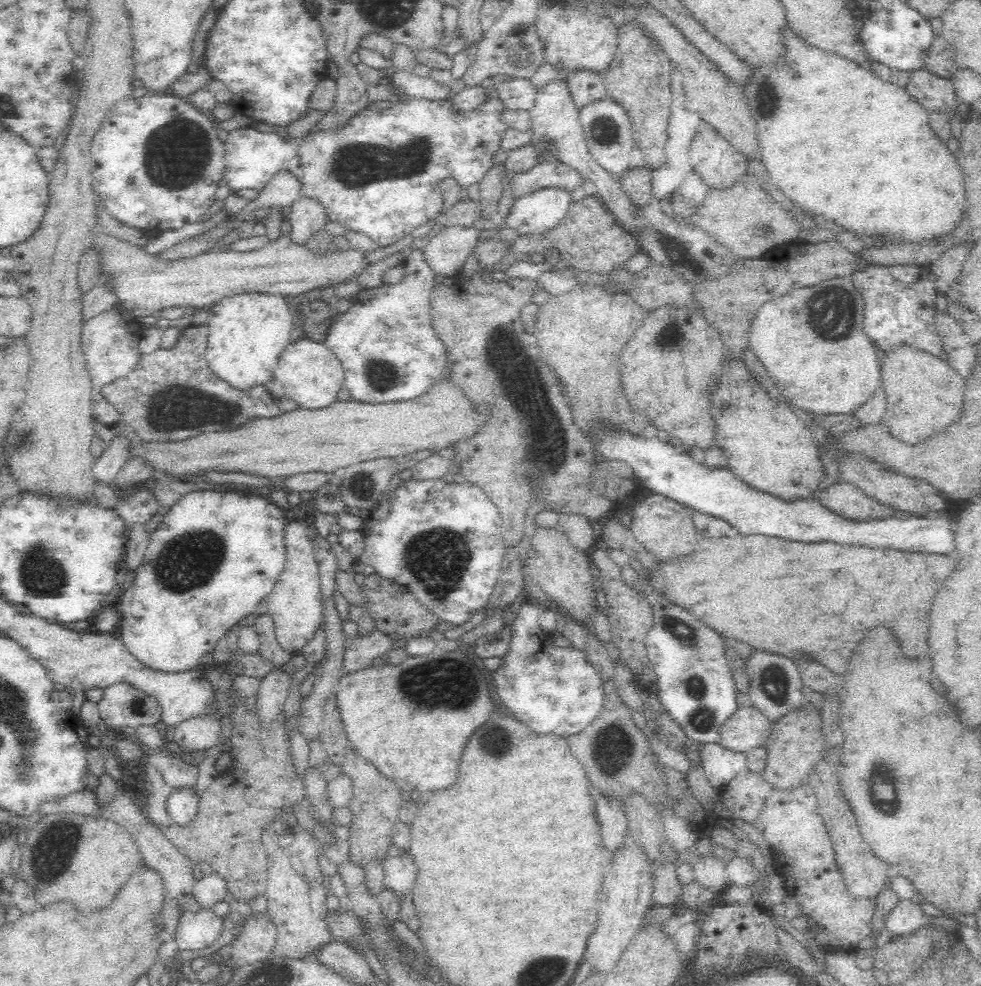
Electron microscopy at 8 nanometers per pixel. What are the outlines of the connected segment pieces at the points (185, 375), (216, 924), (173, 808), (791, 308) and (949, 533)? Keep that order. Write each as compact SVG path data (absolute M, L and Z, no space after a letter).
M208 324L189 325L182 330L182 337L175 348L162 348L154 353L139 357L138 364L122 378L104 386L102 393L118 409L120 425L126 424L145 443L174 443L193 439L207 433L234 432L256 418L278 416L276 402L264 384L254 383L240 388L216 376L207 363L207 343L210 327Z
M198 907L182 913L173 938L180 950L200 950L218 938L222 923L212 910Z
M196 782L187 785L172 787L172 791L168 794L167 811L176 824L186 824L194 818L194 814L198 812L198 786Z
M804 286L764 302L750 326L748 348L798 408L806 412L846 414L866 402L880 382L878 358L864 328L864 308L854 308L856 322L846 338L818 338L810 326L812 294L812 286Z
M610 419L590 420L586 428L582 428L584 436L594 452L602 454L604 458L623 460L627 462L635 472L640 484L650 489L654 493L659 493L676 501L687 503L693 509L698 509L708 515L724 518L732 526L736 526L742 534L766 534L766 536L780 536L792 540L804 540L804 542L816 542L816 540L828 540L832 538L841 542L864 542L864 544L890 544L898 548L908 548L908 550L926 550L926 552L952 552L956 550L954 526L952 520L946 516L910 516L910 518L900 518L900 516L890 516L890 518L880 518L880 520L848 520L842 518L834 512L824 508L819 500L812 498L780 498L770 492L758 492L750 488L745 481L736 476L732 470L726 467L712 467L706 463L697 462L687 452L678 452L672 444L660 440L658 436L640 436L626 428L622 422L610 422Z

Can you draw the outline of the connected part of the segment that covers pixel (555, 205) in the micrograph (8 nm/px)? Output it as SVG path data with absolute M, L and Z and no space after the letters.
M544 188L517 200L511 214L500 225L517 229L520 235L546 232L566 216L570 202L571 194L565 188Z

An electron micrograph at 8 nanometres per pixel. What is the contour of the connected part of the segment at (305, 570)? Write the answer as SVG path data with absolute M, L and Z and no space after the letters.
M293 522L286 528L286 564L278 582L274 585L268 600L268 612L275 624L275 641L282 652L290 656L300 656L304 646L320 632L323 621L322 588L319 562L314 555L314 541L310 538L309 528L300 522Z

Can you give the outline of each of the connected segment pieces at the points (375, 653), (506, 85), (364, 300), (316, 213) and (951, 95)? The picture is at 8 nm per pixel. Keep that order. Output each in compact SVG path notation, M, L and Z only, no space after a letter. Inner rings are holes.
M378 627L349 639L346 654L344 654L345 672L354 672L354 669L384 659L393 648L395 639L390 633L380 630Z
M509 78L498 87L498 97L510 110L529 111L535 104L537 89L530 78Z
M413 248L402 268L402 278L391 285L380 285L376 288L359 290L349 302L338 306L336 322L331 325L325 346L342 361L346 369L345 384L350 396L362 402L402 402L424 394L446 370L446 346L442 336L434 330L430 320L435 271L430 267L427 258L420 249ZM400 324L408 324L410 330L394 330ZM416 336L428 336L428 342L412 342Z
M302 196L291 207L292 238L299 244L307 244L313 232L329 222L325 205L318 196Z
M926 67L910 71L906 90L928 110L956 108L957 96L952 81L930 72Z

